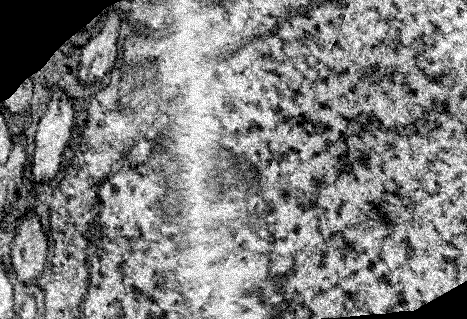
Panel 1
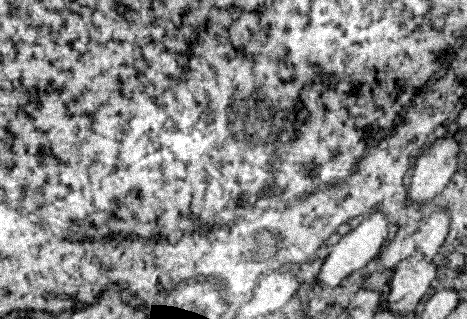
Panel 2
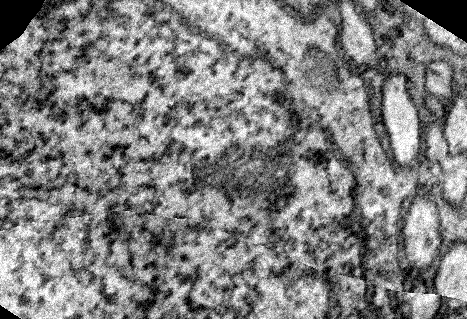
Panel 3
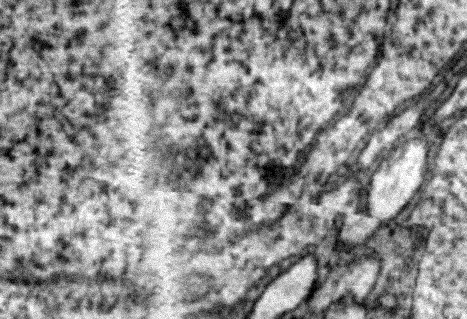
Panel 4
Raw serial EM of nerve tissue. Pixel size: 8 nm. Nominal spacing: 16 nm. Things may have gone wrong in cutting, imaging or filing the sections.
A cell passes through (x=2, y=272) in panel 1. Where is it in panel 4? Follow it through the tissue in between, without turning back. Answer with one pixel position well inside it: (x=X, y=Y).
(x=398, y=177)

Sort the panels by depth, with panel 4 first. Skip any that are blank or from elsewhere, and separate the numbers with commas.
4, 2, 3, 1

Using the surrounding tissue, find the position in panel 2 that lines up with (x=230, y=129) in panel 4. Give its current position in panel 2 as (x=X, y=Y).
(x=327, y=90)

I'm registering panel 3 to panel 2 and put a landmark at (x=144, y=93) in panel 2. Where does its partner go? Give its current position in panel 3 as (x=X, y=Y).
(x=134, y=159)

